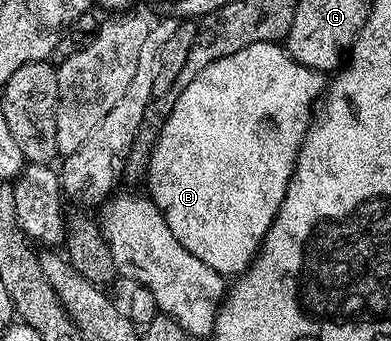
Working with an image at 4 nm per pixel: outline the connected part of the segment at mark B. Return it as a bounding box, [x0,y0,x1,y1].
[147,42,327,276]

